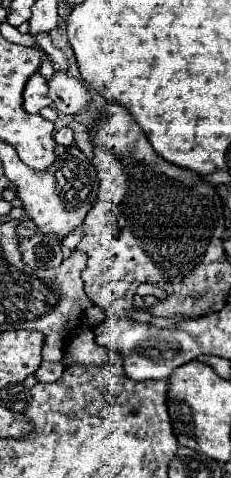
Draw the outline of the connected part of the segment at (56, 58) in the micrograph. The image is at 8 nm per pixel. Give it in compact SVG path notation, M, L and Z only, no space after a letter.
M36 35L36 41L42 45L42 49L46 51L46 55L50 57L50 61L54 63L54 71L68 71L68 59L62 51L58 51L52 41L50 35Z

